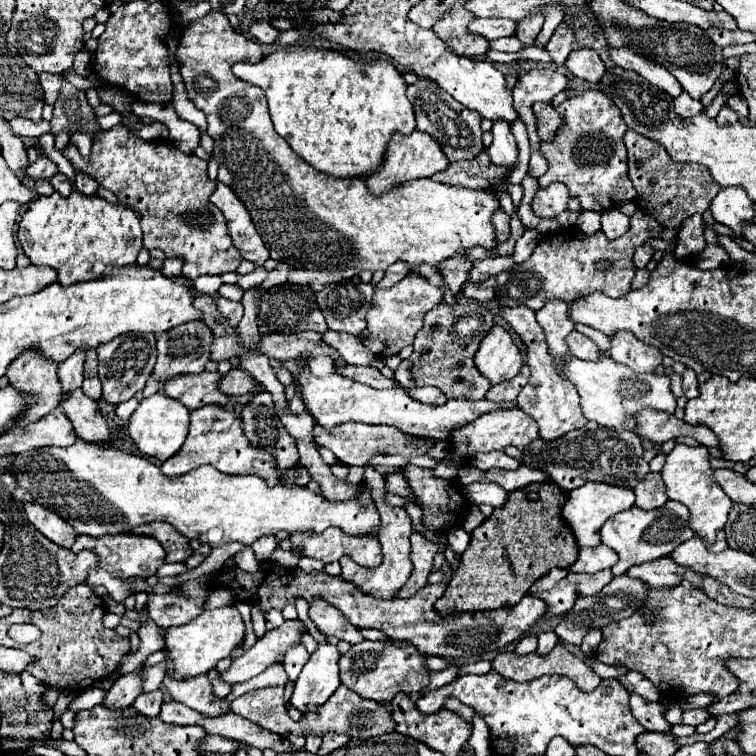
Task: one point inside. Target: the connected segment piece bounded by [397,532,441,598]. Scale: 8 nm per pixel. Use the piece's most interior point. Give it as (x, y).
(422, 551)

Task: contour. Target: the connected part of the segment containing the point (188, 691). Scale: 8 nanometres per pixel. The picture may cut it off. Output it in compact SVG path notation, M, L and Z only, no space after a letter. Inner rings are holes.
M165 674L165 690L171 694L173 700L183 702L185 706L205 714L205 716L221 716L231 712L229 698L225 702L219 702L213 696L213 688L209 684L209 678L205 674L195 678L175 678L173 674Z

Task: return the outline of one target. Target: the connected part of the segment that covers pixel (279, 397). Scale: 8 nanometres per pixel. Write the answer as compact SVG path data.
M247 352L245 356L241 356L243 364L241 368L251 372L253 378L257 378L261 384L265 384L265 390L273 394L273 402L275 402L275 410L277 412L285 412L289 410L289 402L285 398L285 386L277 380L271 364L269 364L269 358L261 356L261 354L255 354L255 352Z

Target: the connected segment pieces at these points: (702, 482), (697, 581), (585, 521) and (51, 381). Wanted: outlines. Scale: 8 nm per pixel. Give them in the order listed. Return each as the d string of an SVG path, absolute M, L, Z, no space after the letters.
M675 444L671 454L665 460L663 466L663 482L667 486L669 500L683 502L691 510L691 528L695 534L699 534L709 544L715 540L717 530L721 530L729 520L729 510L733 506L733 500L723 492L723 488L717 484L715 470L709 462L709 450L705 446L687 446L687 444Z
M669 556L639 566L631 566L627 570L627 576L639 578L649 586L677 586L681 580L689 580L693 586L701 588L701 574L693 570L685 570L685 566L679 566Z
M587 482L585 486L567 492L567 502L563 506L563 518L565 518L565 522L569 522L569 528L573 530L579 546L597 546L597 544L601 544L599 530L605 524L605 520L611 518L613 514L629 510L633 506L635 506L635 494L631 488L611 486L611 484L603 484L603 482Z
M35 348L23 350L9 364L7 374L5 374L9 378L9 384L13 384L13 388L17 388L17 390L37 394L37 402L39 402L33 408L33 414L29 414L29 418L25 418L25 422L17 422L17 426L35 422L59 406L61 380L57 376L57 370L59 370L59 364L45 358Z

